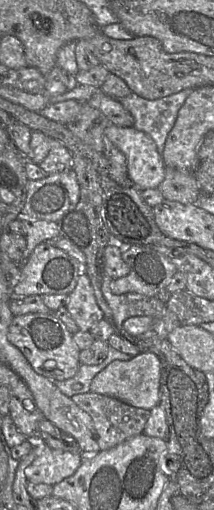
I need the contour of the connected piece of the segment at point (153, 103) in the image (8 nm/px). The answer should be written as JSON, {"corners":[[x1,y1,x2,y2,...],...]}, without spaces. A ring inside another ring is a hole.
{"corners":[[187,88,154,100,142,98,131,92,117,100,133,116,133,127,148,134,162,154,167,135,175,124,179,109,193,90,193,88]]}

